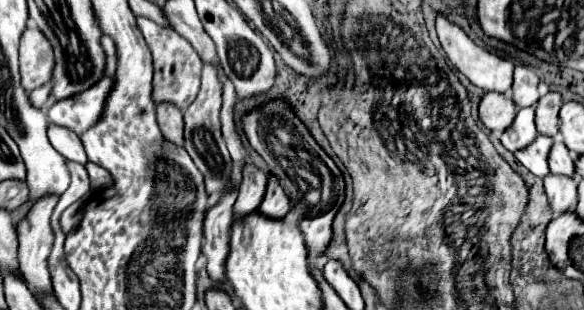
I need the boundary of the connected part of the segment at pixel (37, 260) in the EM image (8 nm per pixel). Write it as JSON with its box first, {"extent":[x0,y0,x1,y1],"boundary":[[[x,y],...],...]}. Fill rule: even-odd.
{"extent":[17,194,61,294],"boundary":[[[57,194],[41,196],[37,202],[33,202],[33,206],[27,212],[27,216],[17,224],[21,272],[25,274],[25,280],[29,282],[29,288],[33,292],[41,292],[41,294],[53,294],[51,282],[49,282],[49,270],[47,270],[47,256],[51,252],[51,246],[53,246],[53,230],[51,230],[49,218],[51,218],[51,212],[57,206],[59,198],[61,196],[57,196]]]}

